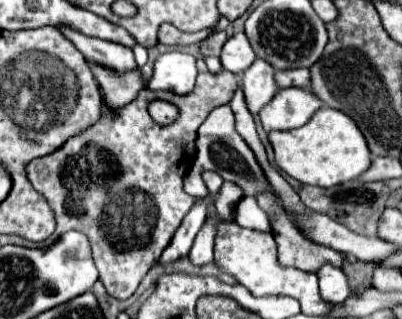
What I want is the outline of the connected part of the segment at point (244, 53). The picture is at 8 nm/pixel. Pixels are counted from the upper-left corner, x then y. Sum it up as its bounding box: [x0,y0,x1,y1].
[221,32,257,74]

